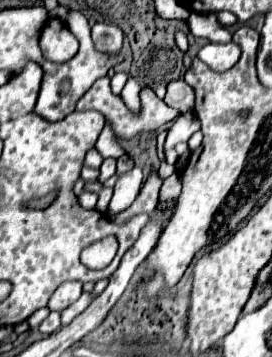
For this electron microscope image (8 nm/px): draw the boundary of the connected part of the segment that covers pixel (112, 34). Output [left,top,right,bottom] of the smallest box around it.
[91,22,125,56]

